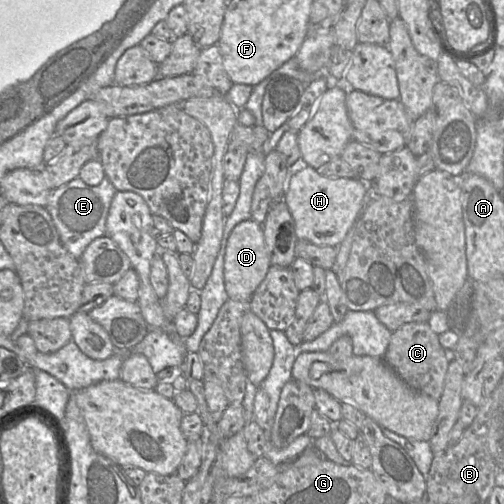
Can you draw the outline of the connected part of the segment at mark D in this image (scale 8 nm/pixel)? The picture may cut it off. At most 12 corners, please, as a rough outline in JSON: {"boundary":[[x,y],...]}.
{"boundary":[[238,223],[228,237],[224,284],[250,301],[271,265],[263,226]]}

